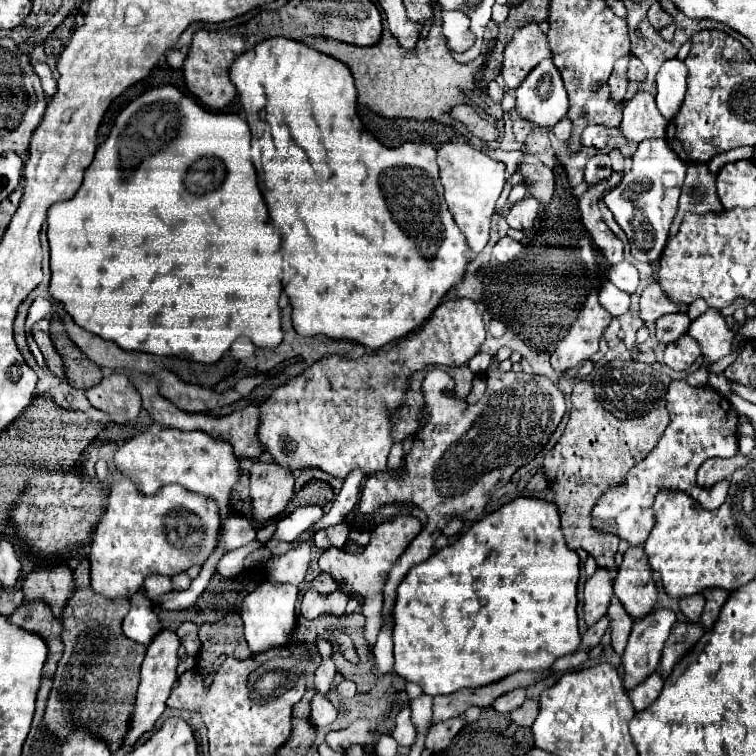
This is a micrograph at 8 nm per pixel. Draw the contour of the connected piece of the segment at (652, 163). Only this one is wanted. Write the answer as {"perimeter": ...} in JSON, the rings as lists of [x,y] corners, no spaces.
{"perimeter":[[[649,139],[637,147],[635,167],[613,187],[605,197],[605,205],[613,213],[619,227],[627,233],[631,253],[639,261],[655,261],[661,257],[661,251],[667,243],[671,221],[677,213],[679,191],[685,179],[687,163],[675,157],[675,151],[669,147],[667,139]]]}

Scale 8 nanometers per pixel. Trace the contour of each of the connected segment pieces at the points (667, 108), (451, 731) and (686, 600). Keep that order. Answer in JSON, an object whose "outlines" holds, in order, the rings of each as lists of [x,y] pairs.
{"outlines":[[[[669,59],[657,73],[657,107],[661,115],[671,121],[683,103],[687,91],[687,67],[679,59]]],[[[463,717],[447,719],[447,721],[441,721],[441,723],[431,723],[431,727],[427,729],[427,735],[425,735],[425,747],[429,751],[445,749],[447,743],[461,731],[463,725],[465,725]]],[[[695,593],[695,595],[691,595],[691,597],[681,597],[681,599],[679,599],[681,613],[683,613],[689,621],[693,621],[693,623],[699,621],[701,611],[703,611],[703,605],[705,605],[705,599],[703,599],[701,593]]]]}

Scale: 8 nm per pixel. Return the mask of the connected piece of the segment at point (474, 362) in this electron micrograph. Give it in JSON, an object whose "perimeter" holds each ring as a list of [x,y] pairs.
{"perimeter":[[[477,353],[467,365],[469,365],[469,369],[475,373],[475,375],[483,375],[485,371],[487,371],[487,367],[489,367],[489,363],[491,363],[491,355],[489,353]]]}

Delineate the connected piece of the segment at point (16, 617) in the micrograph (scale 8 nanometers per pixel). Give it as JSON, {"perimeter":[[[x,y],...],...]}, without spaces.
{"perimeter":[[[43,601],[23,603],[11,613],[9,621],[23,627],[23,629],[39,633],[47,641],[49,659],[47,659],[43,673],[45,673],[45,677],[53,677],[55,667],[63,655],[63,643],[61,643],[61,629],[63,627],[61,627],[61,621],[47,607],[47,603],[43,603]]]}

